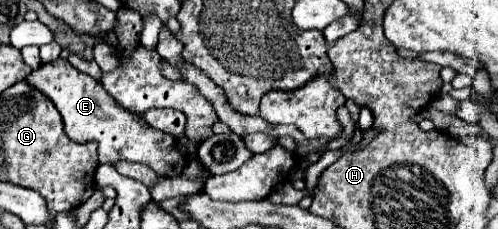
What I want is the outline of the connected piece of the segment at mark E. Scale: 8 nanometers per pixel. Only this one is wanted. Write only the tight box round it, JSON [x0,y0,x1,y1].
[24,58,186,178]

